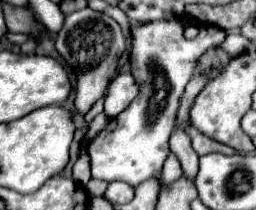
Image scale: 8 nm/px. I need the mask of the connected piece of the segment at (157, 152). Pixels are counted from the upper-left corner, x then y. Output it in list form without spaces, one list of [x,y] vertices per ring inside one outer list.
[[[178,19],[172,21],[158,21],[152,25],[132,25],[132,55],[130,55],[130,65],[132,65],[132,75],[136,77],[136,83],[140,85],[140,93],[132,105],[120,113],[116,119],[110,121],[108,131],[104,129],[94,141],[88,143],[88,153],[92,159],[92,177],[94,179],[104,179],[104,181],[124,181],[132,187],[140,185],[142,181],[156,177],[160,179],[162,175],[162,165],[166,157],[170,155],[168,139],[174,129],[174,117],[180,105],[180,95],[184,93],[186,83],[192,77],[192,69],[196,67],[196,61],[200,55],[212,47],[224,41],[226,33],[216,27],[216,25],[198,25],[198,35],[194,39],[184,39],[182,31],[184,27],[180,25]]]

